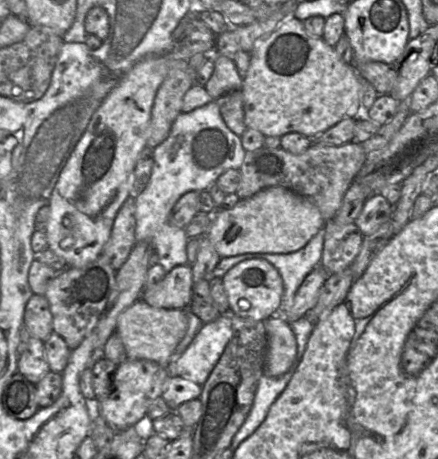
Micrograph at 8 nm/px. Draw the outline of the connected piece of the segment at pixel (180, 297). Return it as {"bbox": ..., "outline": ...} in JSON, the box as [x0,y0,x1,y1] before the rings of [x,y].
{"bbox":[140,265,192,310],"outline":[[[179,265],[160,282],[144,287],[140,299],[152,307],[183,310],[191,302],[192,287],[192,265]]]}

